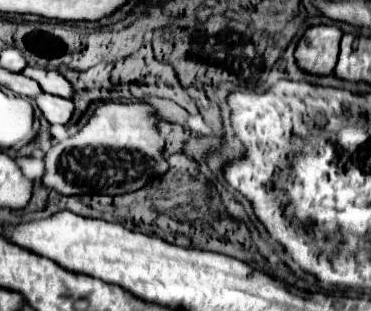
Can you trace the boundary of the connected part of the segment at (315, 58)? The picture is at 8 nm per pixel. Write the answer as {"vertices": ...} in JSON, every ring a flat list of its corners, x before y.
{"vertices":[[313,25,297,41,295,59,301,69,317,75,333,73,343,31,337,25]]}

